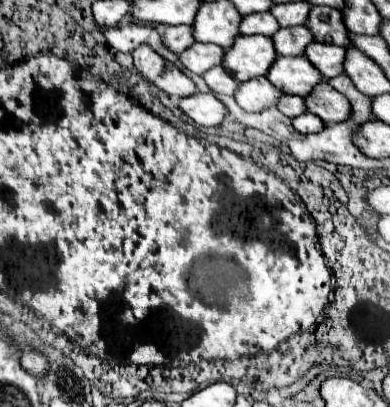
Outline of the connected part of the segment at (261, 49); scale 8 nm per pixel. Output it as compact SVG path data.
M238 36L234 46L224 50L224 68L232 72L240 82L264 76L270 64L276 60L272 40L266 36Z

